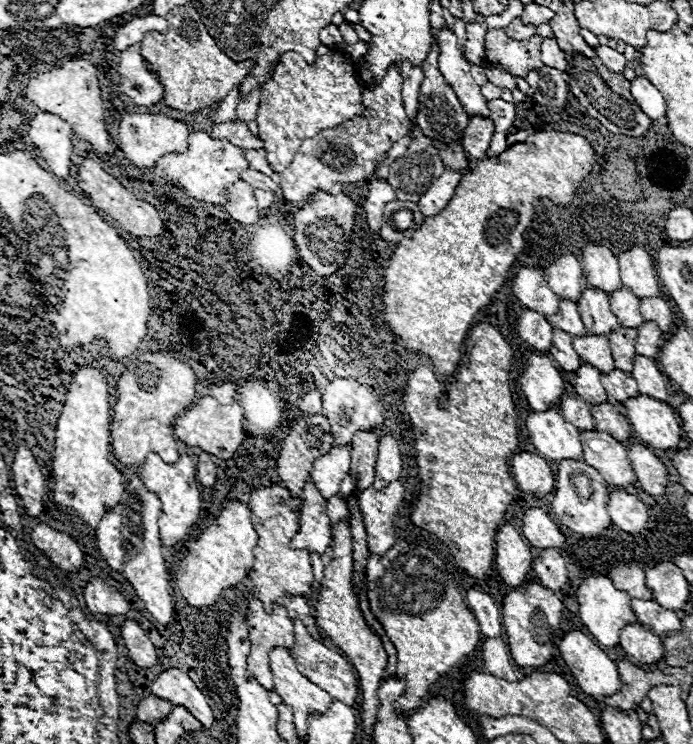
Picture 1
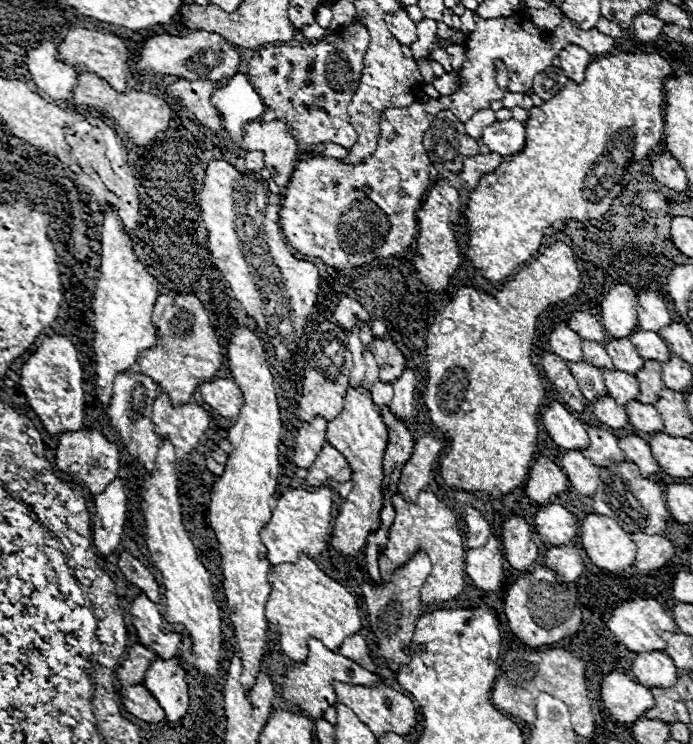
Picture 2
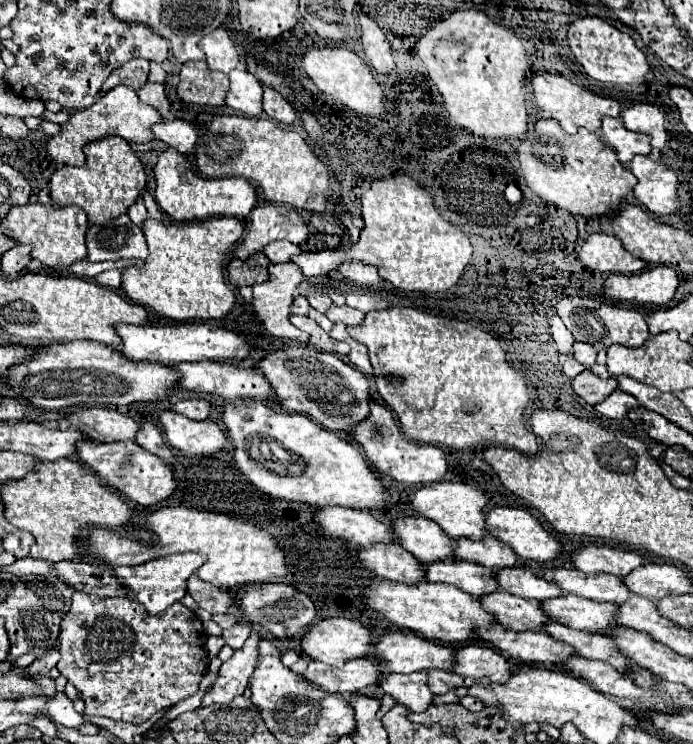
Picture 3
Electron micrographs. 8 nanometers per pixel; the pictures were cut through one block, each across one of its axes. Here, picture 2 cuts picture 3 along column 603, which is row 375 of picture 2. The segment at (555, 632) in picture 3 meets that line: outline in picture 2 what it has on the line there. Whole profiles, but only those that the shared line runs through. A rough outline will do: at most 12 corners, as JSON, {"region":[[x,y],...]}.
{"region":[[646,360],[638,370],[638,400],[654,404],[662,386],[662,368]]}

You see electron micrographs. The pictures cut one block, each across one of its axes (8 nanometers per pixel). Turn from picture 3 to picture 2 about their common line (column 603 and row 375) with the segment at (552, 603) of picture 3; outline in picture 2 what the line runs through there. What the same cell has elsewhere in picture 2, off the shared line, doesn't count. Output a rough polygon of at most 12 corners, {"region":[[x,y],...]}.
{"region":[[602,368],[608,394],[624,406],[638,396],[636,376]]}

